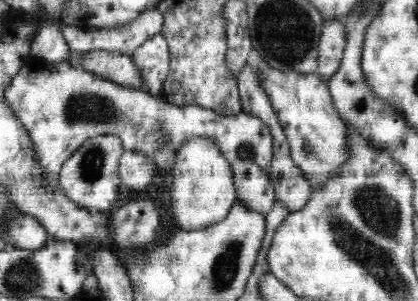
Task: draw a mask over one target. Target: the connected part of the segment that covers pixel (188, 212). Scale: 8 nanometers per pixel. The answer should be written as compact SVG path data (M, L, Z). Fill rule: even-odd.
M193 136L177 150L170 186L173 222L183 231L211 227L223 221L236 200L231 164L209 136Z

